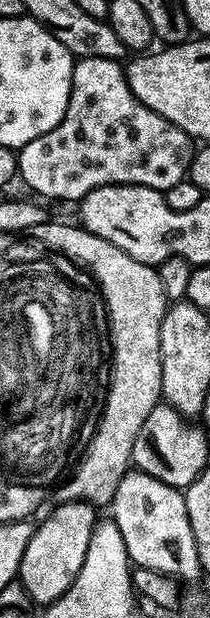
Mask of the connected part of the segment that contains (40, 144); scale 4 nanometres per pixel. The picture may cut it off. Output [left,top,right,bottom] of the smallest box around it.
[17,57,192,202]

